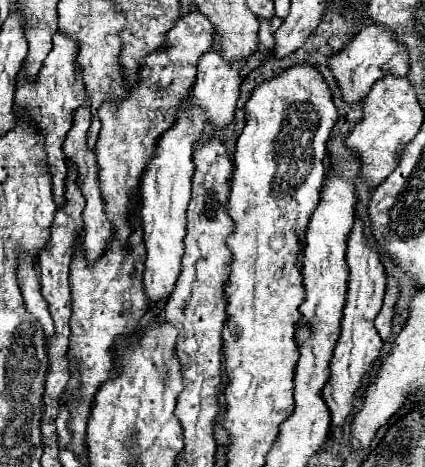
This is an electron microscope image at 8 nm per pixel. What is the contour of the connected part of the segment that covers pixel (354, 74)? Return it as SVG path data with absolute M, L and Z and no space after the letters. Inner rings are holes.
M372 23L372 25L364 27L364 31L360 31L342 51L332 55L328 61L328 67L332 69L334 79L342 91L342 99L348 105L356 105L366 99L366 95L370 93L370 87L378 79L382 79L386 75L404 77L408 73L408 53L404 53L404 45L394 41L394 37L392 37L392 33L388 33L388 29Z

